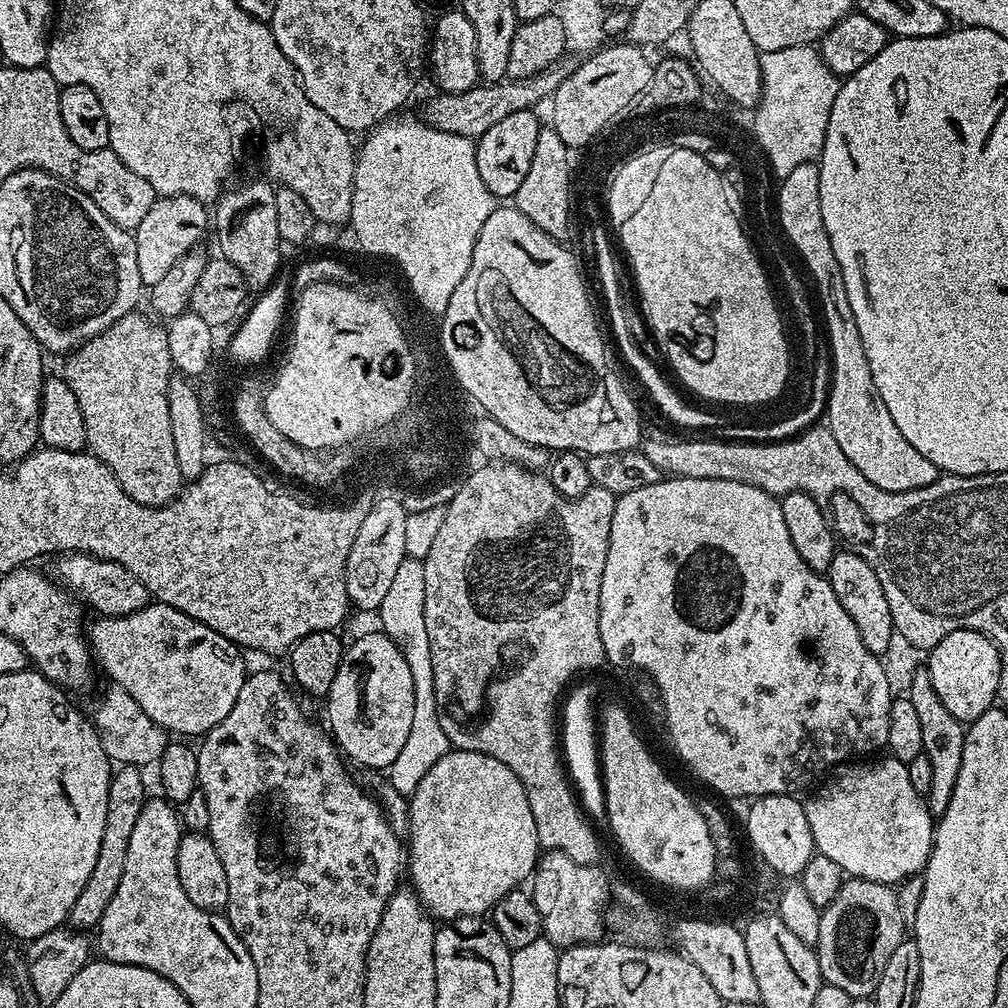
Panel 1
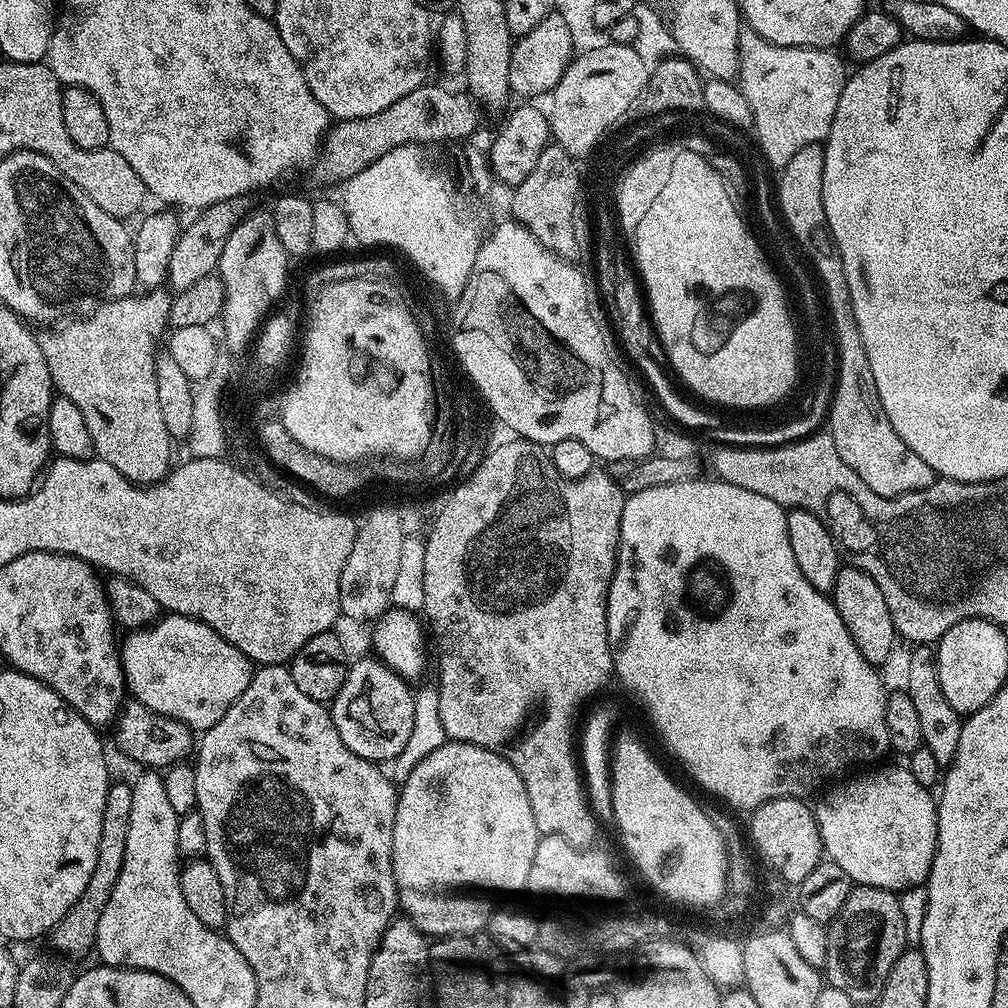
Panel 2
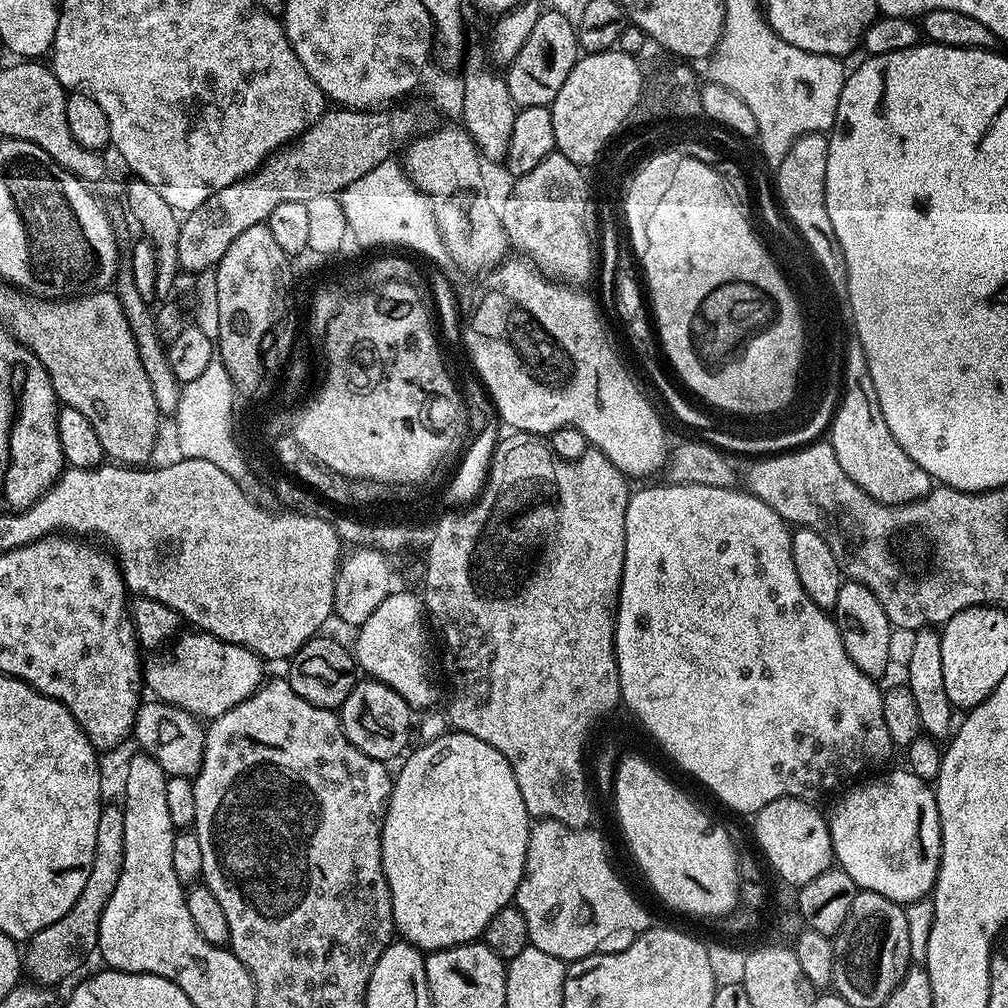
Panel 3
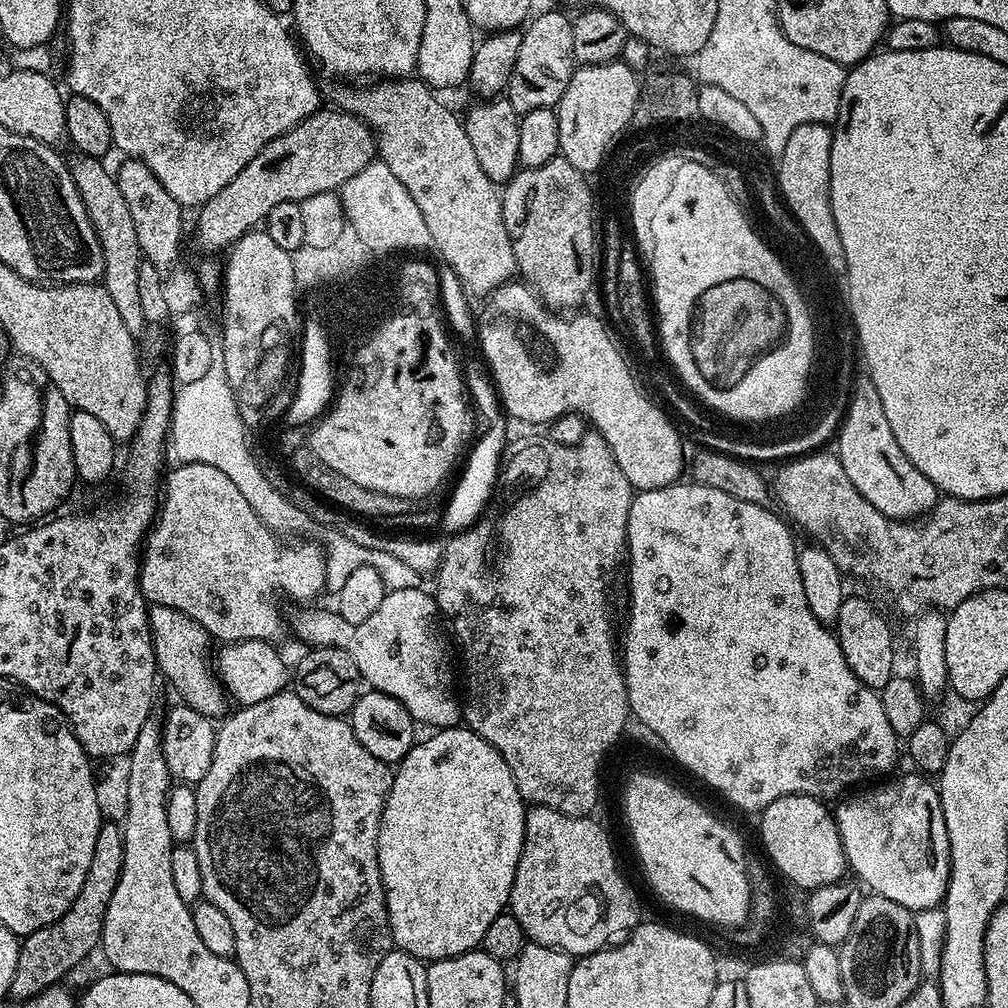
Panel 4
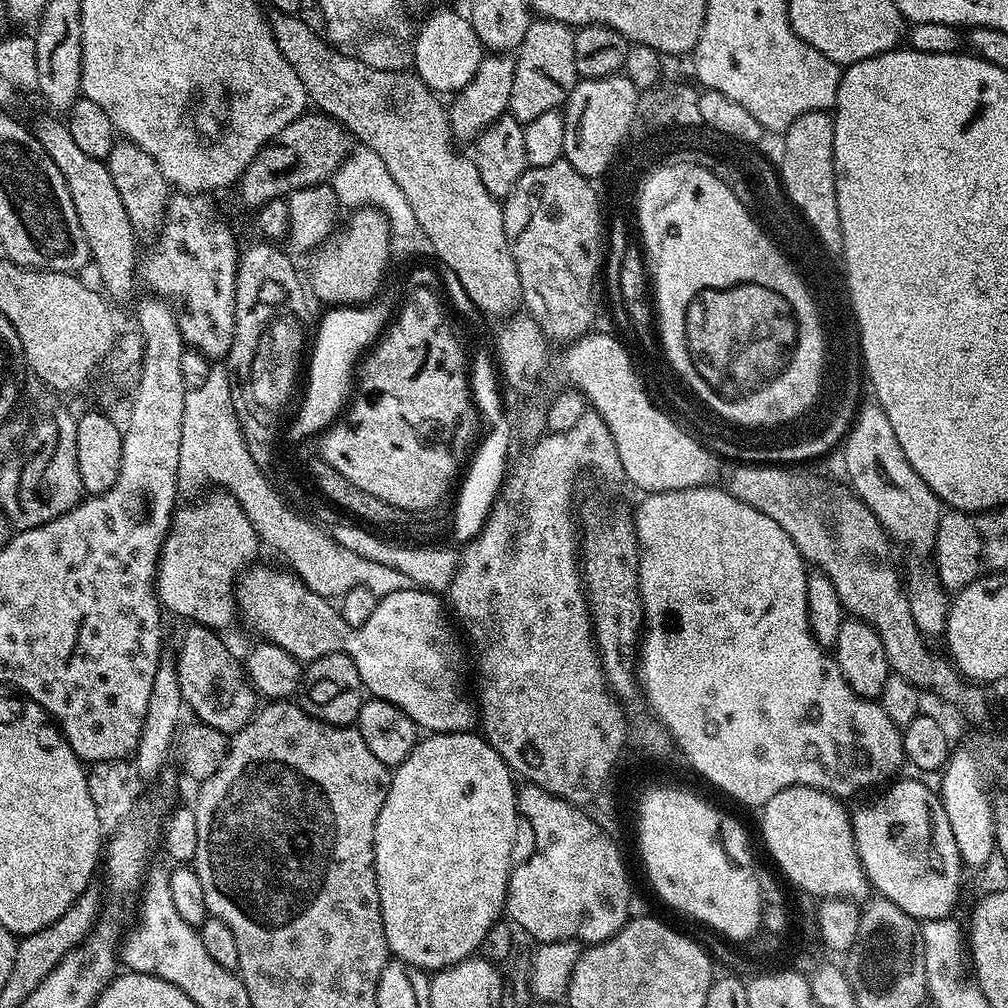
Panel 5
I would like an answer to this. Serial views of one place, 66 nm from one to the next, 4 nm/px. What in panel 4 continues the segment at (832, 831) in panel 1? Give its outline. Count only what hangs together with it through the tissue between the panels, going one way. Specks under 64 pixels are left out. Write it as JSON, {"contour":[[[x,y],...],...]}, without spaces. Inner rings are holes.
{"contour":[[[915,775],[892,780],[873,792],[849,795],[844,798],[849,800],[841,799],[841,804],[834,808],[838,834],[842,838],[848,867],[853,873],[856,871],[855,879],[865,889],[868,887],[875,895],[890,898],[890,902],[898,902],[898,906],[907,908],[913,914],[937,907],[943,901],[952,869],[950,838],[946,830],[946,818],[942,818],[942,802],[937,785],[933,781],[931,784],[928,781],[931,779],[923,775]]]}

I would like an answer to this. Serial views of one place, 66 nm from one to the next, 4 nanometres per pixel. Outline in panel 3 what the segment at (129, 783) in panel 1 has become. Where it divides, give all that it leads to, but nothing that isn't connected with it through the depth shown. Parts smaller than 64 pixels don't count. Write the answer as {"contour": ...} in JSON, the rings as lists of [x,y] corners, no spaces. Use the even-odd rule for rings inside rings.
{"contour":[[[105,803],[98,818],[98,838],[94,838],[94,862],[90,866],[90,878],[82,886],[82,894],[58,922],[50,922],[46,930],[38,930],[27,941],[22,964],[33,981],[45,986],[57,986],[67,976],[72,976],[84,964],[88,955],[97,951],[100,942],[100,923],[102,910],[110,902],[110,894],[118,887],[118,878],[122,878],[122,854],[126,854],[126,818],[119,803]]]}

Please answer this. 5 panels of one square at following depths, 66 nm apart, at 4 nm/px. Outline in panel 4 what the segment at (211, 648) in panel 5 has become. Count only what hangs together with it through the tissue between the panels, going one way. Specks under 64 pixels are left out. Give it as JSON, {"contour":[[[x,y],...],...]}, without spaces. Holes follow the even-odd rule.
{"contour":[[[161,604],[149,607],[148,625],[152,631],[152,645],[159,675],[163,679],[165,676],[176,687],[179,699],[189,708],[198,710],[198,714],[209,718],[223,718],[229,715],[229,697],[210,663],[210,652],[208,656],[208,631],[198,622],[194,622],[194,618],[182,614],[182,610],[174,610]]]}

